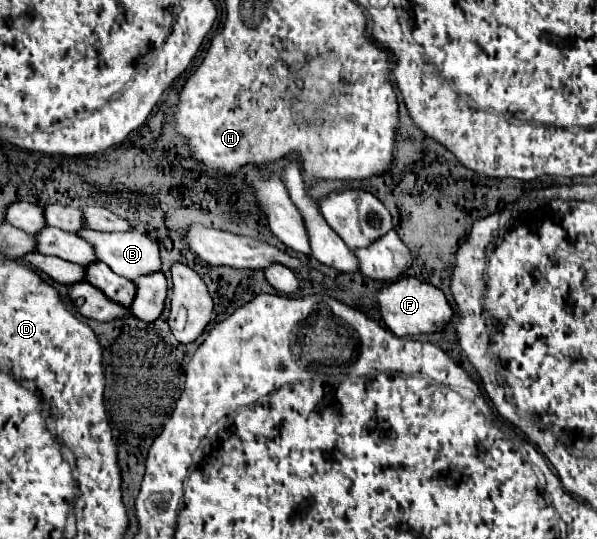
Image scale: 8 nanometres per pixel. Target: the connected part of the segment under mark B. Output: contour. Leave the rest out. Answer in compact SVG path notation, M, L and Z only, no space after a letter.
M81 230L79 232L81 238L85 238L87 242L93 244L97 258L101 262L105 262L115 274L125 276L129 280L137 280L139 276L145 276L147 272L161 272L161 256L159 256L159 244L153 242L149 236L133 230L133 232L115 232L115 234L107 234L107 232L97 232L97 230Z

